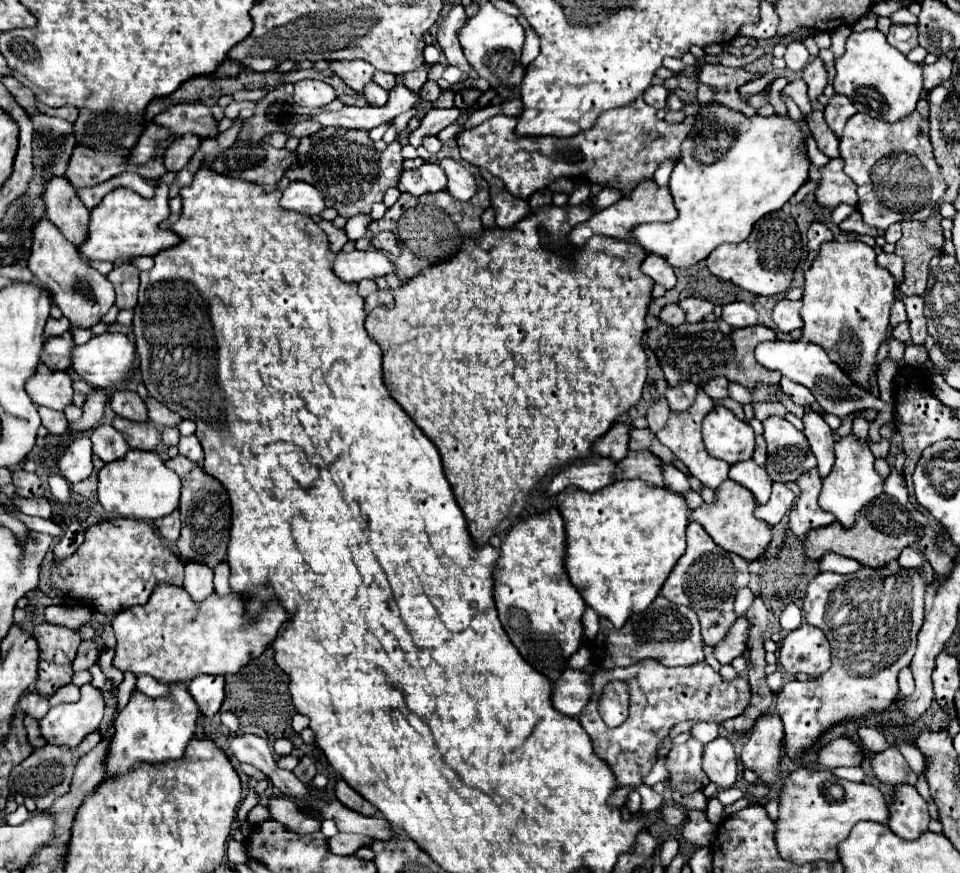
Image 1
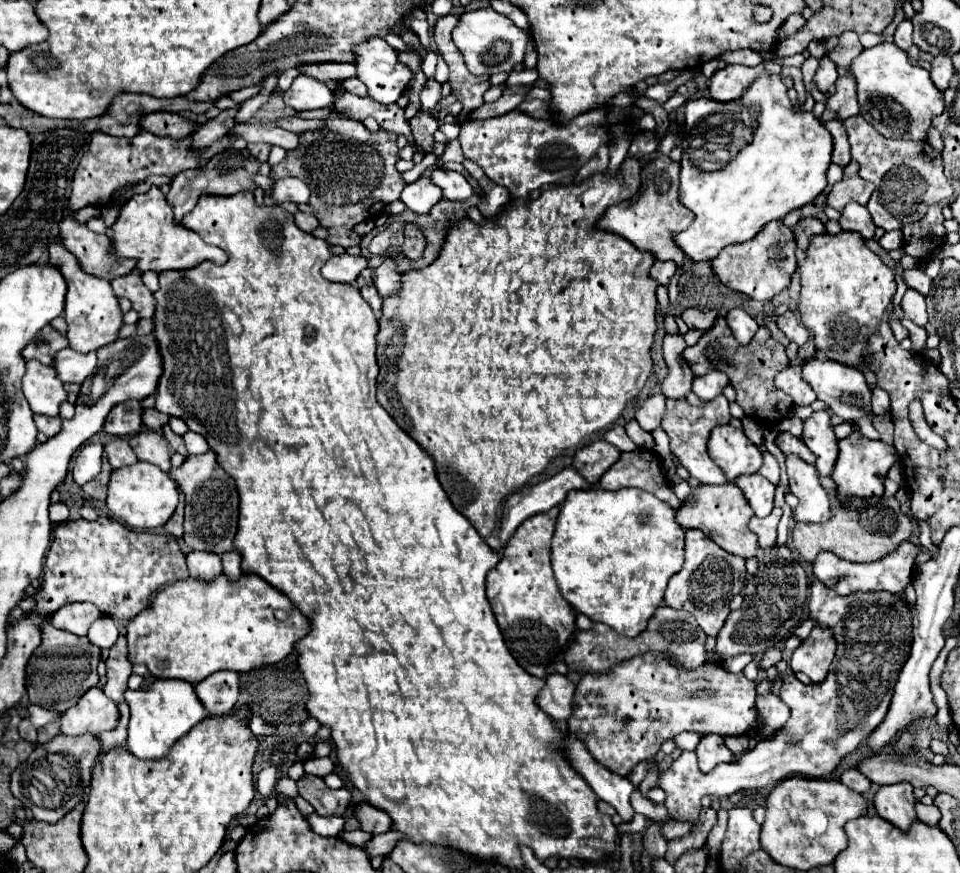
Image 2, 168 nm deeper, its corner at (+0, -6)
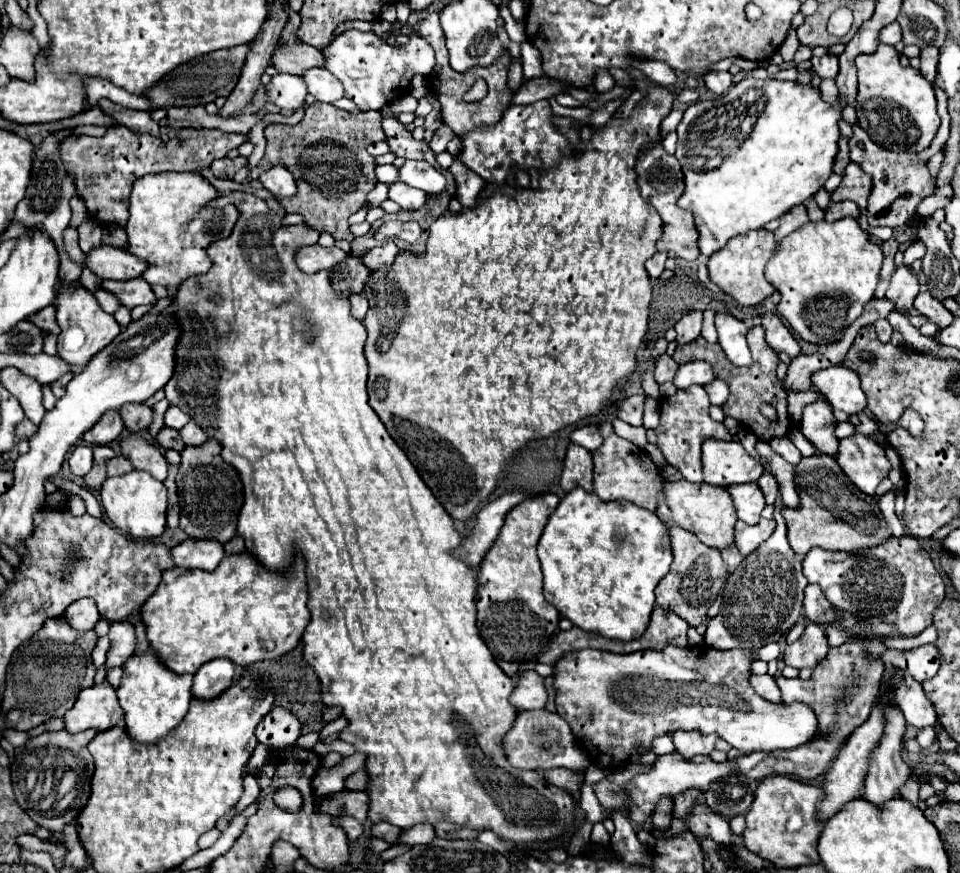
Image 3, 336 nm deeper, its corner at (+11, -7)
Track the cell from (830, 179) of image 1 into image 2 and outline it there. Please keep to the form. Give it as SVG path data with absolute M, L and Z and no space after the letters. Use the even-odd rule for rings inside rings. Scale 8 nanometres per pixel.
M851 161L845 167L843 181L833 185L833 189L831 189L829 197L827 197L827 205L831 205L837 211L843 211L843 207L847 203L851 203L851 201L867 205L873 189L875 189L873 183L867 183L867 181L861 179L861 175L859 175L859 163Z

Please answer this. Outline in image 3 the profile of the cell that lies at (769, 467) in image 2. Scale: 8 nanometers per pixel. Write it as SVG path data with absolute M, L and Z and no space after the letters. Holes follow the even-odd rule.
M764 472L764 474L760 476L760 480L758 480L758 486L762 488L762 492L764 492L764 496L766 496L766 502L772 504L772 502L776 500L776 496L778 496L778 484L776 484L774 476L770 476L768 472Z

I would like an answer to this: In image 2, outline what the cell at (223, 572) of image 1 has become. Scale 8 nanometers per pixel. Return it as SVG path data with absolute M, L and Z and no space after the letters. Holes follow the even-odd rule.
M227 551L221 555L223 559L223 573L235 581L235 577L241 577L241 553L239 551Z

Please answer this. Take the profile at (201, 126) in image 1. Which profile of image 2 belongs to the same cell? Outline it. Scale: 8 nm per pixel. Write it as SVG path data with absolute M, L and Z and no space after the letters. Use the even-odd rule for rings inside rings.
M157 111L157 113L145 113L139 121L141 129L159 133L161 137L171 137L171 139L183 139L195 131L195 123L189 119L177 115L177 113L167 113L167 111Z

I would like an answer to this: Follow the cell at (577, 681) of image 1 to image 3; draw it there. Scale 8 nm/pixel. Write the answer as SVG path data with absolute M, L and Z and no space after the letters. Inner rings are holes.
M524 670L518 678L518 684L510 696L510 702L518 710L540 710L546 708L548 692L544 686L544 678L534 670Z

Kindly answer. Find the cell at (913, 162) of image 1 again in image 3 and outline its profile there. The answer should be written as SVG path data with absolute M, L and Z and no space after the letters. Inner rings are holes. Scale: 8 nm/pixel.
M852 124L850 138L850 160L856 162L866 174L872 176L872 192L868 198L866 218L870 226L904 226L916 212L916 206L926 198L936 194L936 180L930 176L926 164L918 158L918 154L910 152L890 152L870 140L870 136L858 126Z

